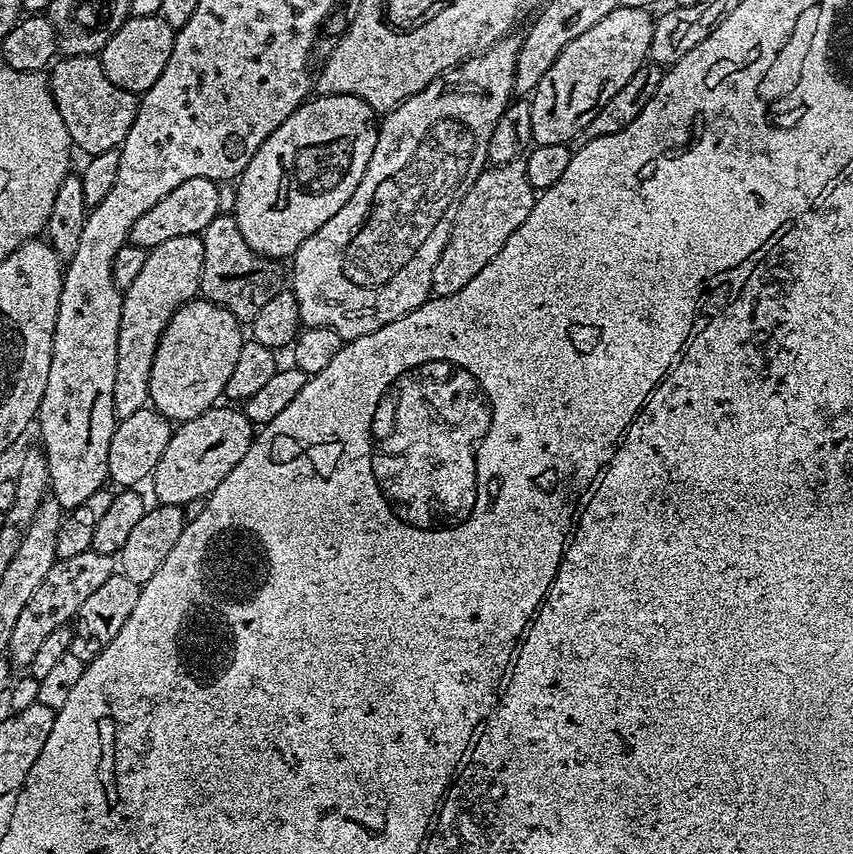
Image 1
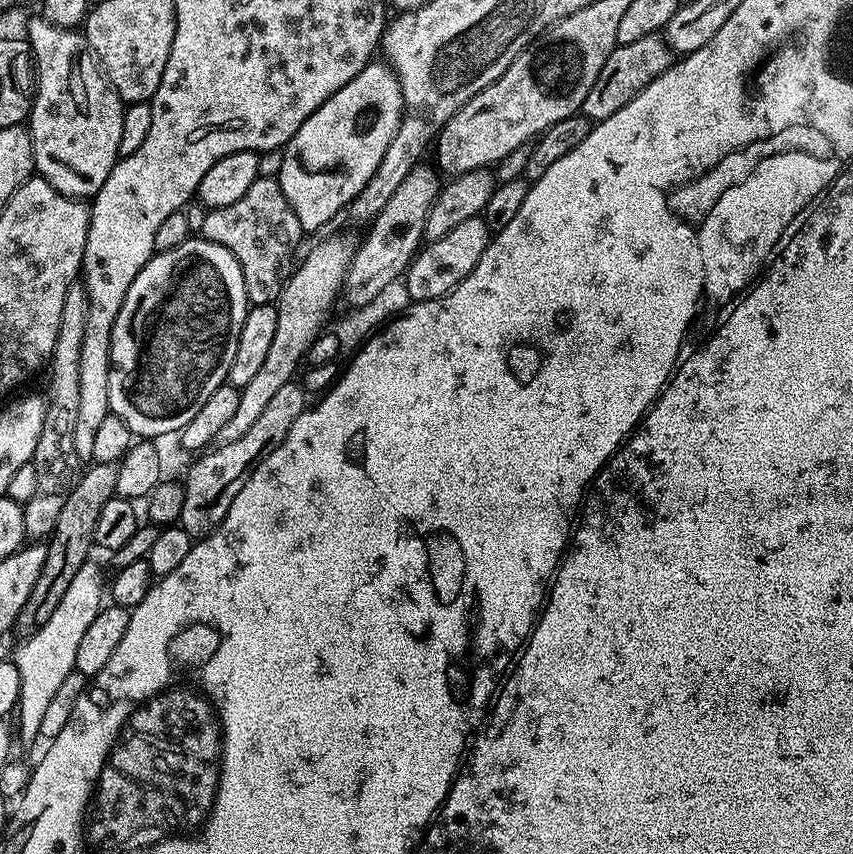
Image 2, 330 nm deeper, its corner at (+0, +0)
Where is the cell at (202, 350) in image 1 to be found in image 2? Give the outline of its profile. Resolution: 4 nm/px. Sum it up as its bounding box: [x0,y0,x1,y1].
[108,238,249,438]

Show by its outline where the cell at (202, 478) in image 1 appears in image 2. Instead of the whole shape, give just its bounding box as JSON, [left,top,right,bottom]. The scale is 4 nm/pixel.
[178,382,306,538]

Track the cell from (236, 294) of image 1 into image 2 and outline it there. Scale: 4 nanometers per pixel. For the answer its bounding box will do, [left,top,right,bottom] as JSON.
[199,176,302,305]

